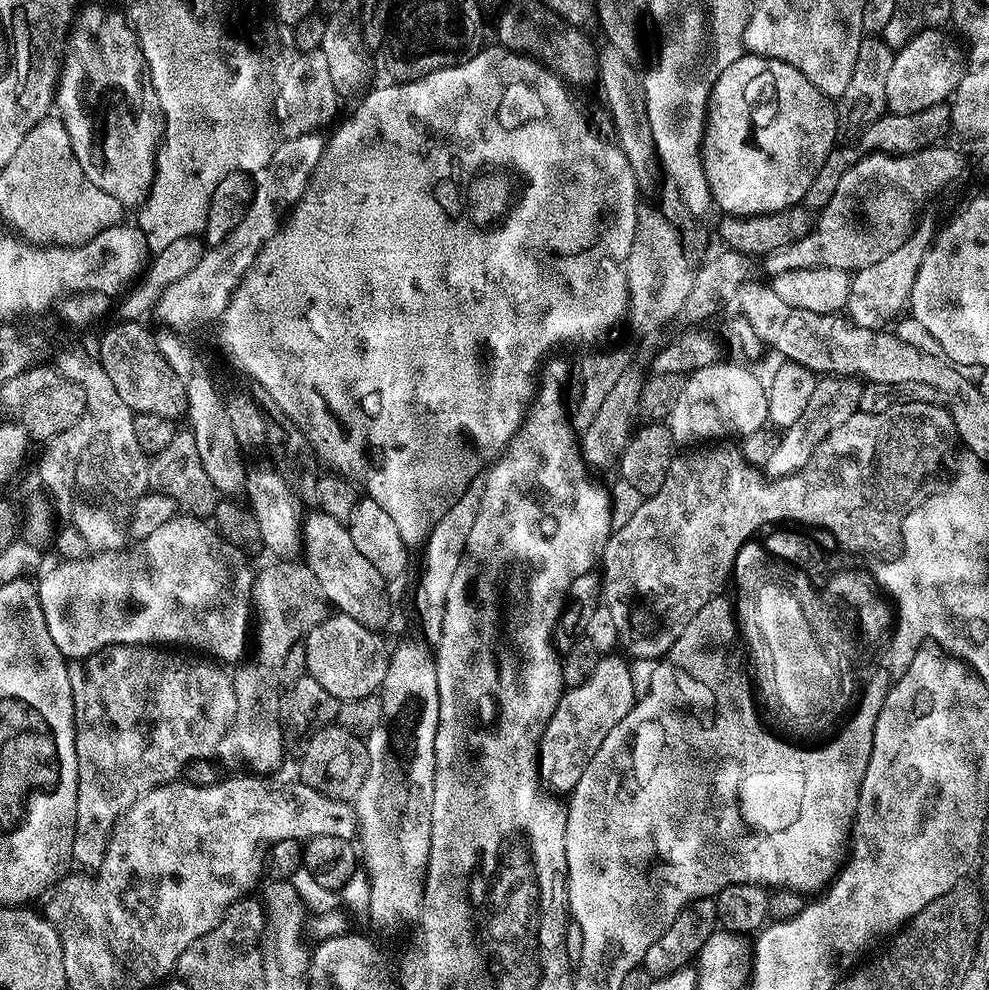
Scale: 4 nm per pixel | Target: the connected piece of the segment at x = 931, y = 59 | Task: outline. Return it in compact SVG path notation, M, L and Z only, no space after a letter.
M928 29L918 33L899 49L893 57L888 75L886 76L886 86L884 87L883 103L886 102L885 109L893 116L905 116L906 114L918 113L922 109L937 107L945 103L956 91L958 82L966 71L964 56L961 49L948 38L944 38L945 33L939 29Z

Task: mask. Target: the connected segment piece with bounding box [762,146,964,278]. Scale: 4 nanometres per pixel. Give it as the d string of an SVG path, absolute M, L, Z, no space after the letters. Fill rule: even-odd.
M929 146L920 152L911 152L905 156L889 156L887 152L873 152L854 162L854 166L850 166L846 174L842 174L834 194L830 194L830 202L826 202L826 206L819 209L813 228L802 238L798 238L798 242L782 250L769 252L763 257L762 264L769 272L769 277L779 278L786 270L798 268L833 268L847 274L855 274L866 266L874 266L874 262L886 258L886 254L891 254L893 250L898 250L898 246L902 246L902 242L908 240L912 229L916 227L918 217L924 208L923 204L935 192L947 184L954 183L964 172L963 154L956 148L940 147Z

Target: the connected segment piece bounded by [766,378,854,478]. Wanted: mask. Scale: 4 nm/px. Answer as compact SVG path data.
M820 378L815 381L815 388L809 394L806 406L802 410L798 422L794 422L786 429L783 429L780 441L775 441L774 447L768 453L766 472L769 477L779 478L791 476L793 472L799 472L804 463L812 456L822 438L832 428L842 423L853 411L854 400L848 395L852 392L853 381L848 378Z

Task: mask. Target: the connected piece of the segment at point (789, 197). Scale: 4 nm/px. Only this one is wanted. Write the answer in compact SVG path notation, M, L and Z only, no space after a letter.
M751 54L737 56L729 59L727 62L729 64L720 73L718 73L719 71L715 73L715 76L717 75L716 81L713 84L711 81L706 103L703 139L700 142L700 162L708 183L708 190L712 195L713 205L717 209L720 207L721 213L730 216L770 214L783 208L799 205L804 199L806 190L809 189L810 182L814 180L814 174L824 165L826 158L832 153L832 149L837 143L836 110L833 101L829 97L822 95L818 90L818 86L814 86L810 82L810 78L806 78L806 74L802 74L794 66L790 66L786 62L778 62L774 58L753 56Z

